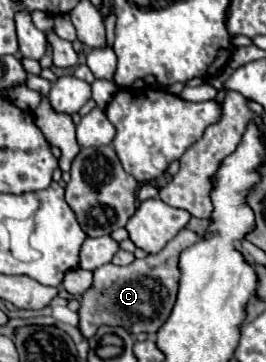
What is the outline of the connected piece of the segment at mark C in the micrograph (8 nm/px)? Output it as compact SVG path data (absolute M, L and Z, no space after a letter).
M182 229L160 253L148 255L146 259L136 259L132 265L118 267L118 265L102 265L94 271L94 283L88 293L80 295L80 331L88 339L96 333L96 329L104 325L122 325L134 333L150 333L156 335L158 329L166 323L172 313L178 281L180 281L180 253L190 245L202 241L204 237Z

